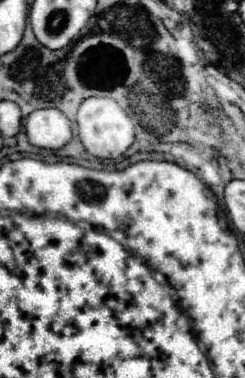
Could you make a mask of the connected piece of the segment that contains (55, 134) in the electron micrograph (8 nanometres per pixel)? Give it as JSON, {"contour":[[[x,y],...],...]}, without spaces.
{"contour":[[[56,107],[36,109],[24,123],[28,141],[42,149],[60,149],[72,139],[68,117]]]}

